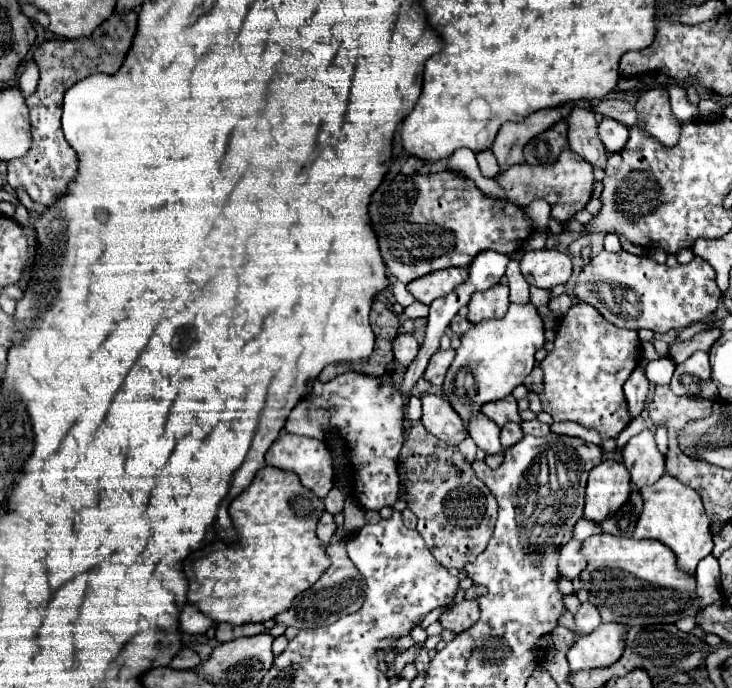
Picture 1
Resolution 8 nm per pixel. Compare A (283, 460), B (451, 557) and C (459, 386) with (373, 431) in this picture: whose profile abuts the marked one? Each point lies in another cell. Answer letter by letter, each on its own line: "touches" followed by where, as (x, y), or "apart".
A: touches (305, 435)
B: touches (398, 461)
C: apart

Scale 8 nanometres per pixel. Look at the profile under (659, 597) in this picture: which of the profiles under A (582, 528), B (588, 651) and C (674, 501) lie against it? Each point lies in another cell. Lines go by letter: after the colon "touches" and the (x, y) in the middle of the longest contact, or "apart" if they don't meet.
A: touches (592, 535)
B: touches (616, 622)
C: touches (671, 551)

